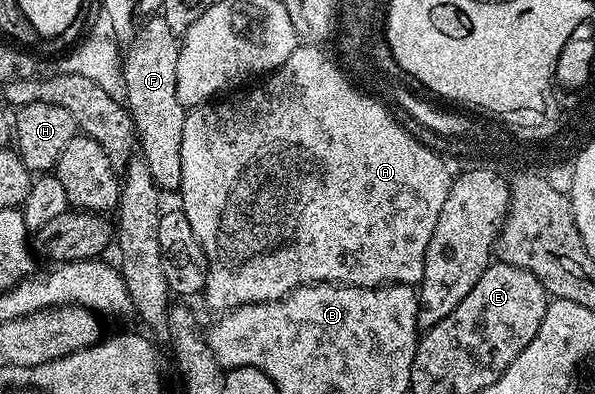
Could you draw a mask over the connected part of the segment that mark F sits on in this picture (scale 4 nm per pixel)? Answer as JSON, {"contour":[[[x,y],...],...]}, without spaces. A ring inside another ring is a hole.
{"contour":[[[150,16],[146,23],[134,34],[130,47],[125,47],[121,59],[124,76],[124,105],[130,111],[134,127],[138,133],[137,145],[140,158],[148,164],[152,180],[159,191],[182,189],[182,169],[180,168],[180,144],[184,140],[184,120],[187,107],[183,106],[176,92],[176,60],[178,59],[179,35],[168,28],[160,16]]]}

